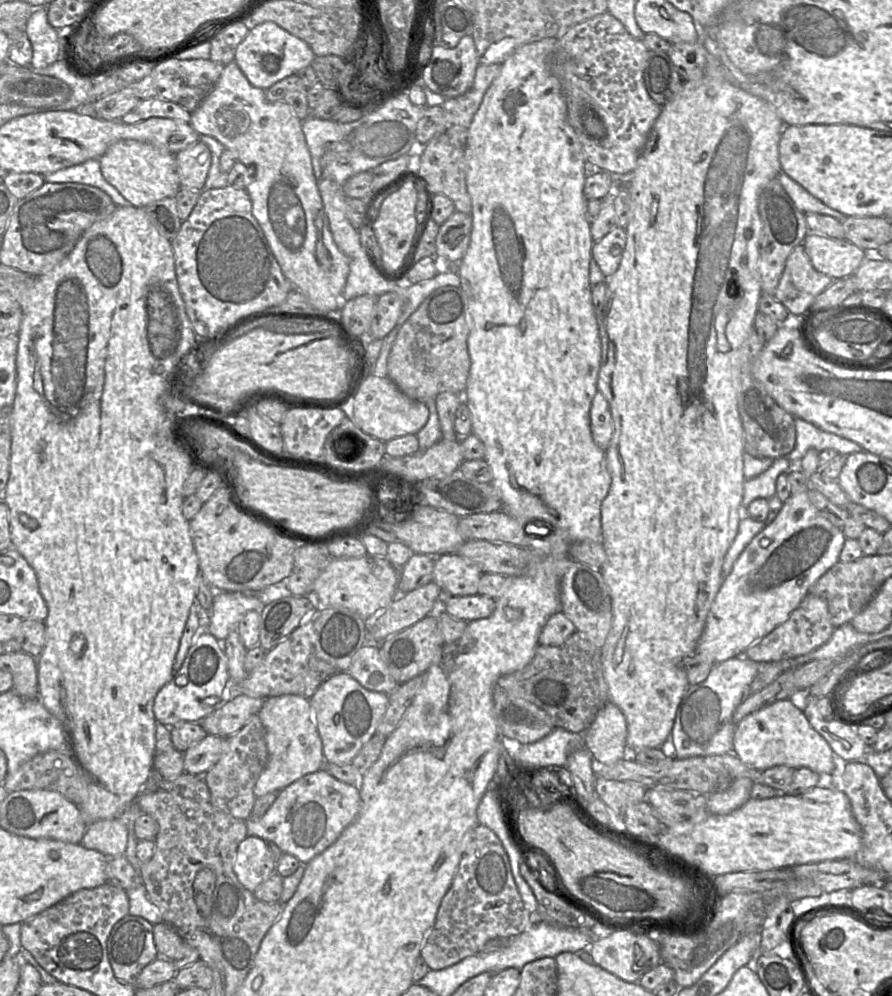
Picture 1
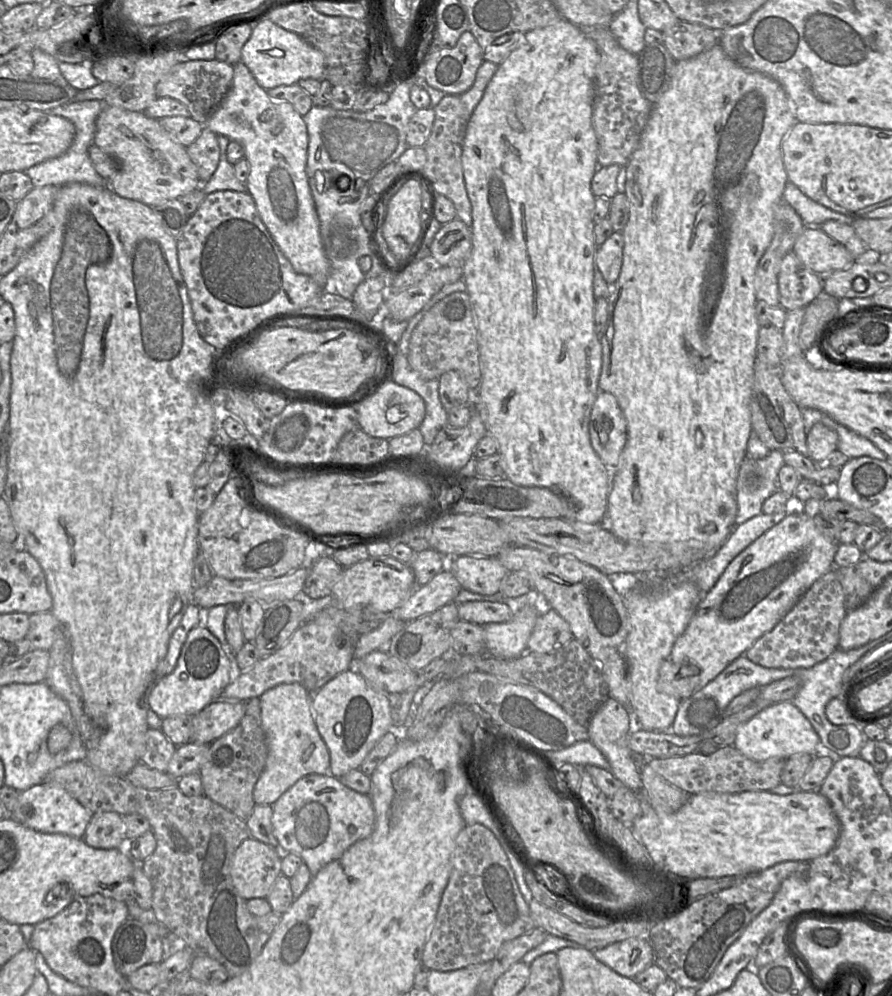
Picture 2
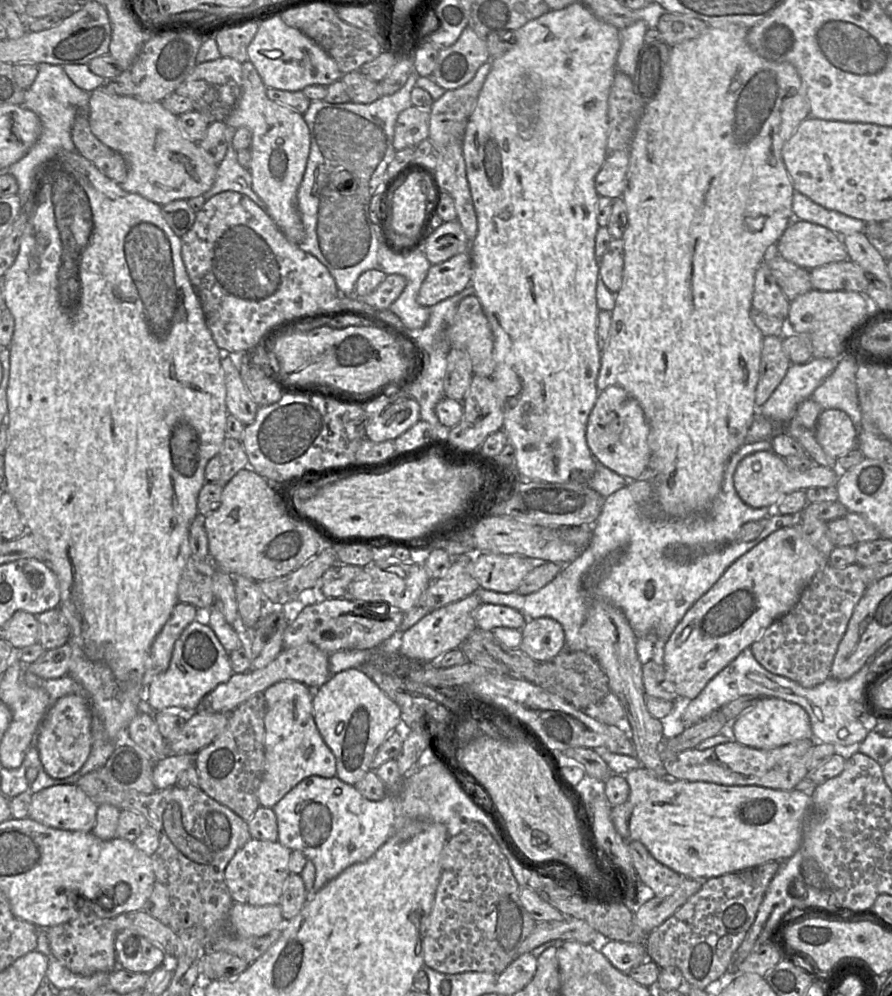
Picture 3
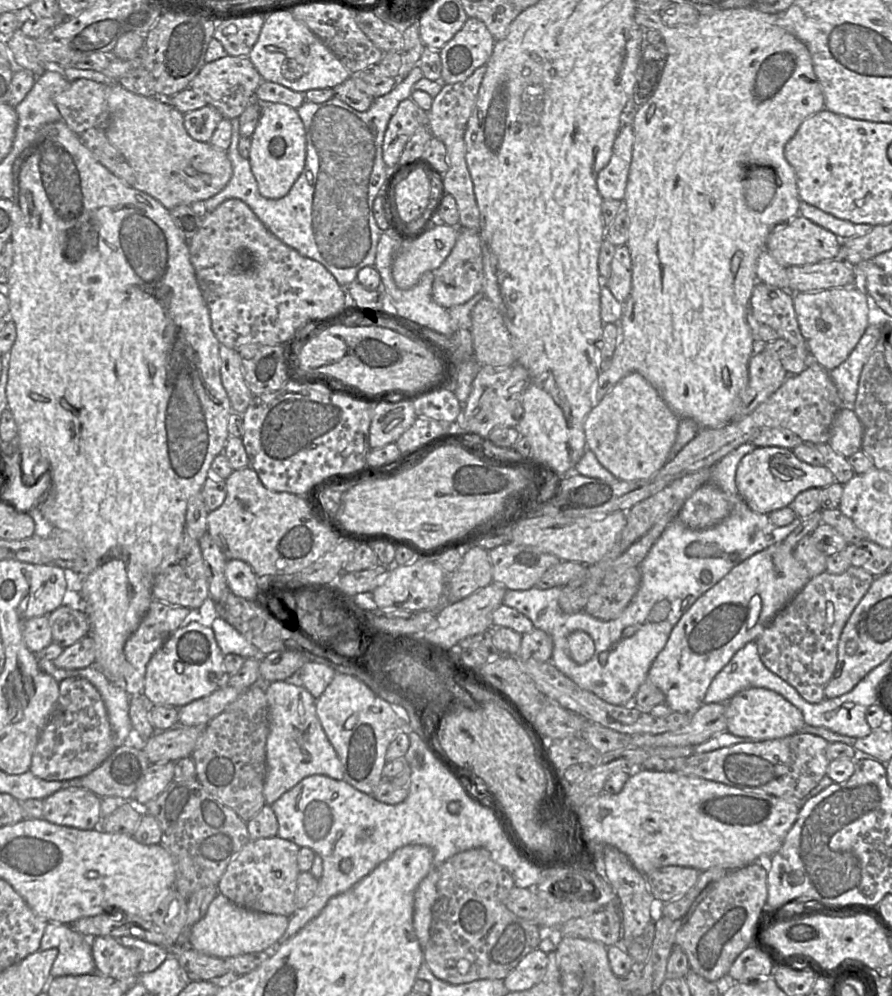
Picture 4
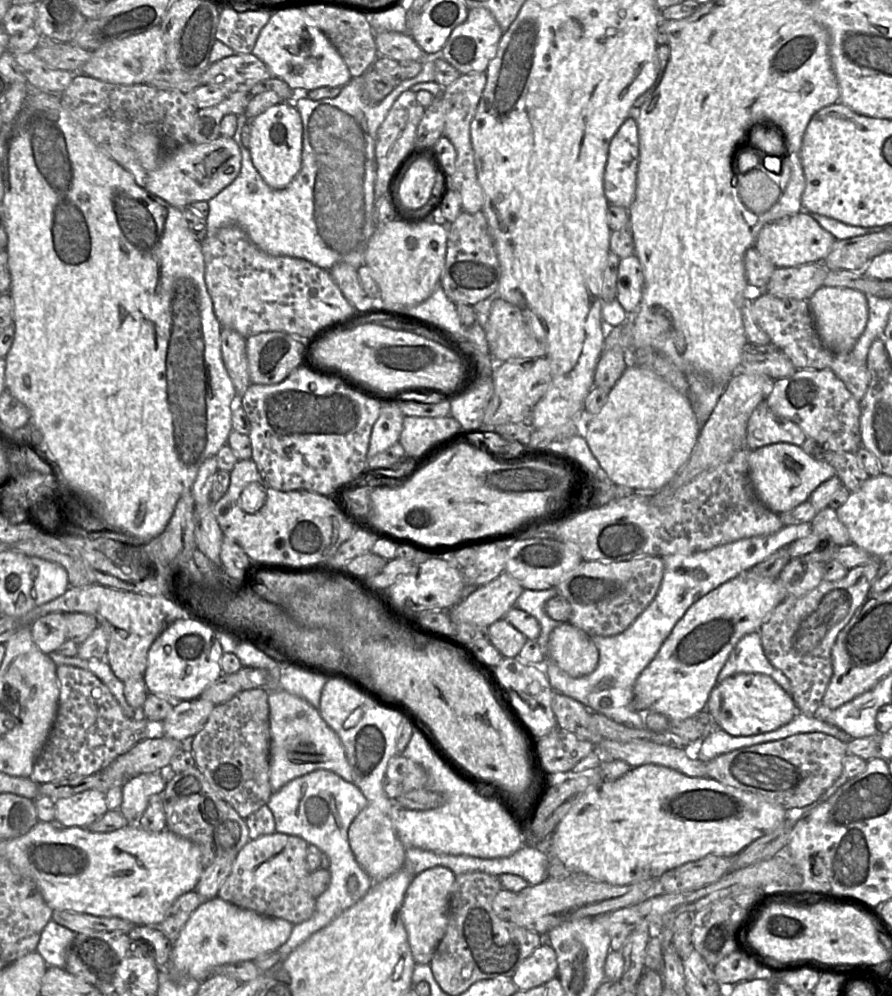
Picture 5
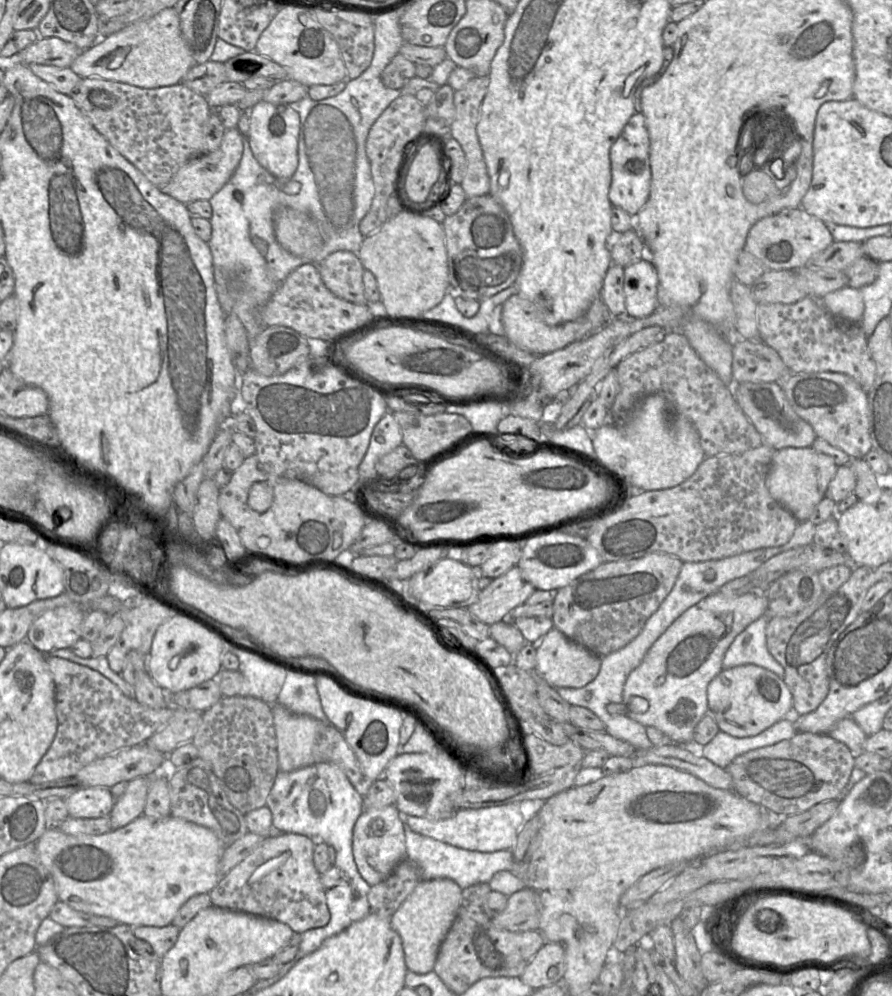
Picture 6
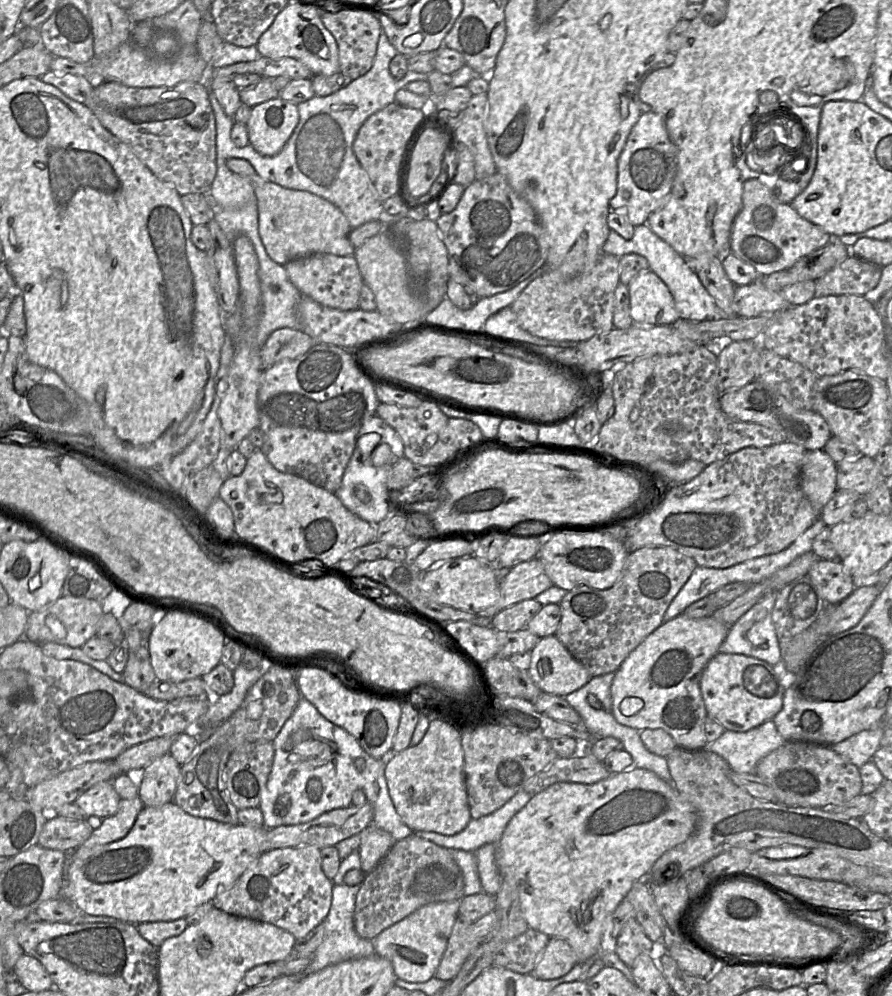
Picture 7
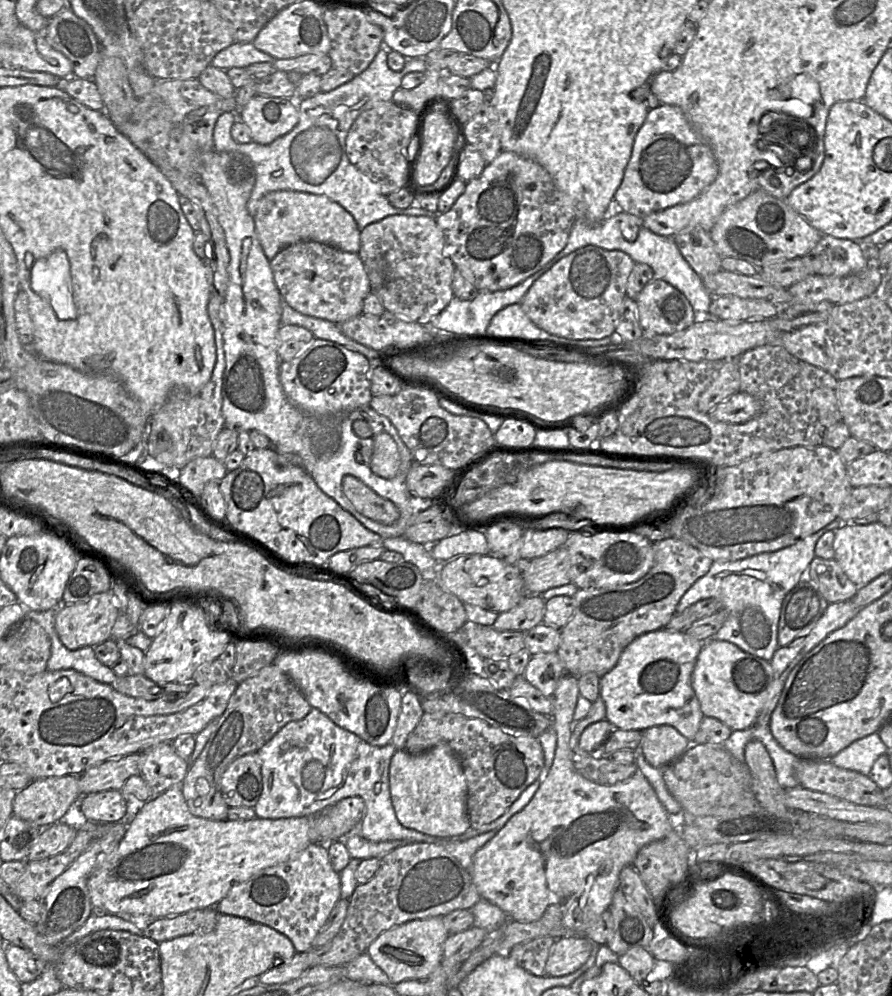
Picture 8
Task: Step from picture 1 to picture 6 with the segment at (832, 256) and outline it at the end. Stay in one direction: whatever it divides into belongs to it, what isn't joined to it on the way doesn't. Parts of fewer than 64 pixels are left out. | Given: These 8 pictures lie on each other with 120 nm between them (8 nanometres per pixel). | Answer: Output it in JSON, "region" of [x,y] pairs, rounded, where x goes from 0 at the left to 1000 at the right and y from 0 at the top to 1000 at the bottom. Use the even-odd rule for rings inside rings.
{"region":[[[890,209],[858,218],[840,231],[833,251],[851,260],[860,271],[891,271],[928,249],[935,240],[925,224],[899,209]]]}

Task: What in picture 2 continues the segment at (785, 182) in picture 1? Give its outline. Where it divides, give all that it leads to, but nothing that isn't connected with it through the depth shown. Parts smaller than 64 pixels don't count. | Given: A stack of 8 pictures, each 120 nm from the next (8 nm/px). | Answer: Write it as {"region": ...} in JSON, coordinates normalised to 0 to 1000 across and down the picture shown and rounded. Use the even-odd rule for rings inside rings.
{"region":[[[886,182],[881,184],[878,201],[890,209],[902,227],[919,227],[927,221],[936,221],[951,226],[954,226],[957,222],[955,218],[934,212],[911,202]]]}

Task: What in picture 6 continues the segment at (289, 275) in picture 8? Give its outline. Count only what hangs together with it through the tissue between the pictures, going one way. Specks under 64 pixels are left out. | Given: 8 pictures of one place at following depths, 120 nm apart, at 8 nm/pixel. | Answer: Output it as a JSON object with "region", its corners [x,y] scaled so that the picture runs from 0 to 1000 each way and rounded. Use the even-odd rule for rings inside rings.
{"region":[[[377,252],[354,266],[362,284],[376,297],[397,305],[411,305],[407,289],[408,268],[400,255]]]}

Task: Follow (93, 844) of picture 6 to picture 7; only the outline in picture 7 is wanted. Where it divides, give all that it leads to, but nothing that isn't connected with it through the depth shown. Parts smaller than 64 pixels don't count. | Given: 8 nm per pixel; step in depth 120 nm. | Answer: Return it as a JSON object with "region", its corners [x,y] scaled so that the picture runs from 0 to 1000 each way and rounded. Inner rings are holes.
{"region":[[[195,804],[177,810],[161,809],[145,836],[137,842],[110,849],[99,854],[94,861],[83,863],[76,870],[76,888],[72,892],[72,903],[80,905],[90,915],[103,920],[127,921],[132,925],[155,929],[164,926],[194,925],[209,922],[224,909],[237,906],[248,895],[260,890],[275,873],[294,857],[293,850],[297,830],[280,830],[271,827],[253,827],[242,823],[215,819],[198,809]]]}

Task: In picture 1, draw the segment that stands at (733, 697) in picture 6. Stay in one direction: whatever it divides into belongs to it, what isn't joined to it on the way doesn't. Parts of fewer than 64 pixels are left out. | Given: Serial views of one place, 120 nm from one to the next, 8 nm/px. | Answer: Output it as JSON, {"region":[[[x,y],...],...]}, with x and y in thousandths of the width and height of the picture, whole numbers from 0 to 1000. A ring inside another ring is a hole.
{"region":[[[892,702],[870,704],[834,720],[824,730],[822,756],[850,774],[882,768],[891,772],[905,770],[920,780],[929,780],[935,772],[934,753],[908,728],[898,713],[898,705]]]}

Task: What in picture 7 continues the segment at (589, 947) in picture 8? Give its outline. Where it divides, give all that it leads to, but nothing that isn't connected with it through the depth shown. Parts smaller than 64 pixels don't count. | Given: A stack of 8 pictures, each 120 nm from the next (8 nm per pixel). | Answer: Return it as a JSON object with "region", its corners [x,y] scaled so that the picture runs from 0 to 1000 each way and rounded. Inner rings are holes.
{"region":[[[618,942],[596,978],[607,984],[626,983],[638,977],[647,967],[647,959],[635,944]]]}

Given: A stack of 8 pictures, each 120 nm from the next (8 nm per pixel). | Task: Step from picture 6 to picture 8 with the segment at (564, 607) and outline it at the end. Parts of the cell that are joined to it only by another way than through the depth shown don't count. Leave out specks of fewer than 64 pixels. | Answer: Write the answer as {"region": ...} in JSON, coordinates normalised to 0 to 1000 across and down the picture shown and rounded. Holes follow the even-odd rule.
{"region":[[[748,540],[732,545],[733,566],[719,581],[706,586],[672,590],[649,591],[642,598],[643,614],[639,623],[628,633],[626,659],[636,677],[650,680],[657,676],[676,679],[693,665],[700,651],[715,639],[746,631],[758,614],[758,609],[769,593],[796,571],[799,562],[774,546]]]}

